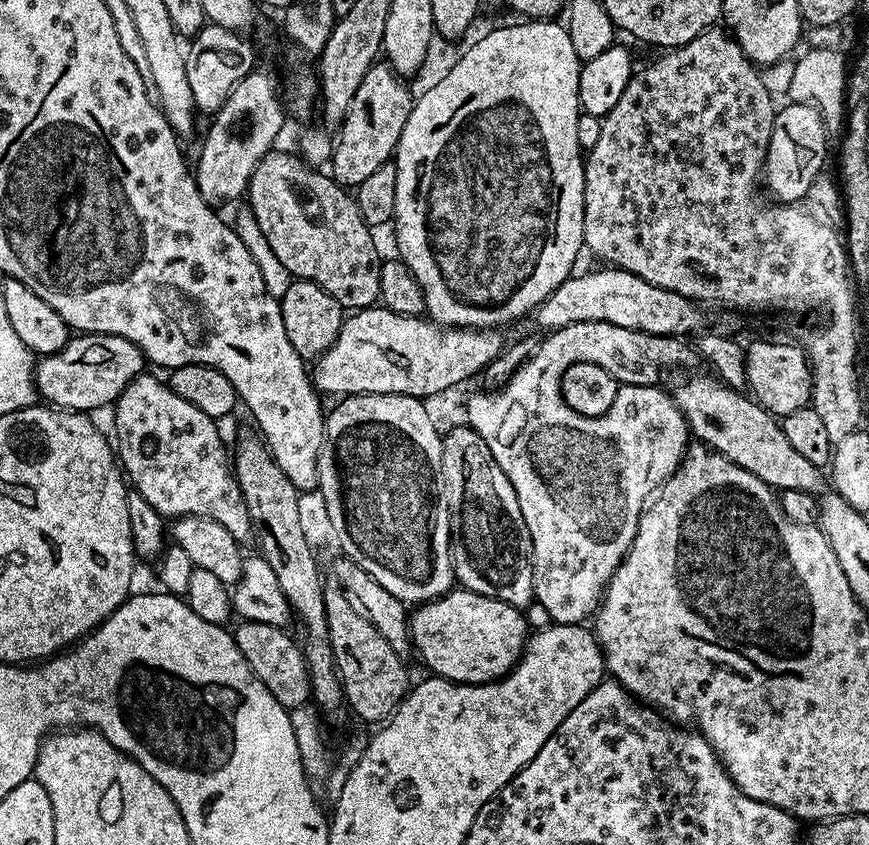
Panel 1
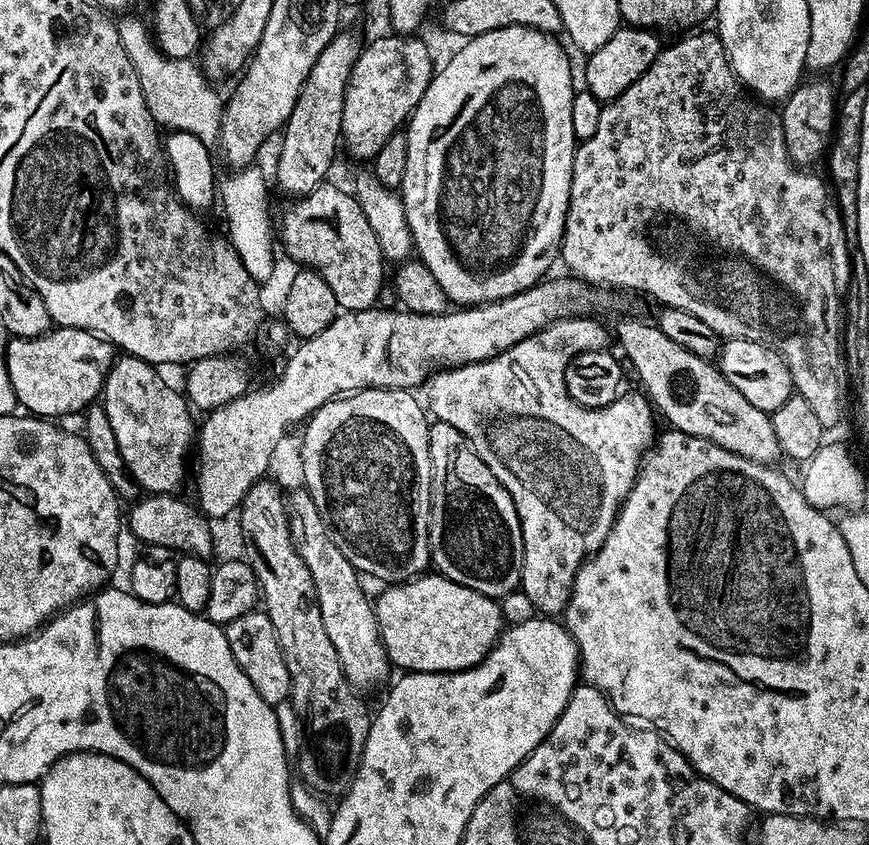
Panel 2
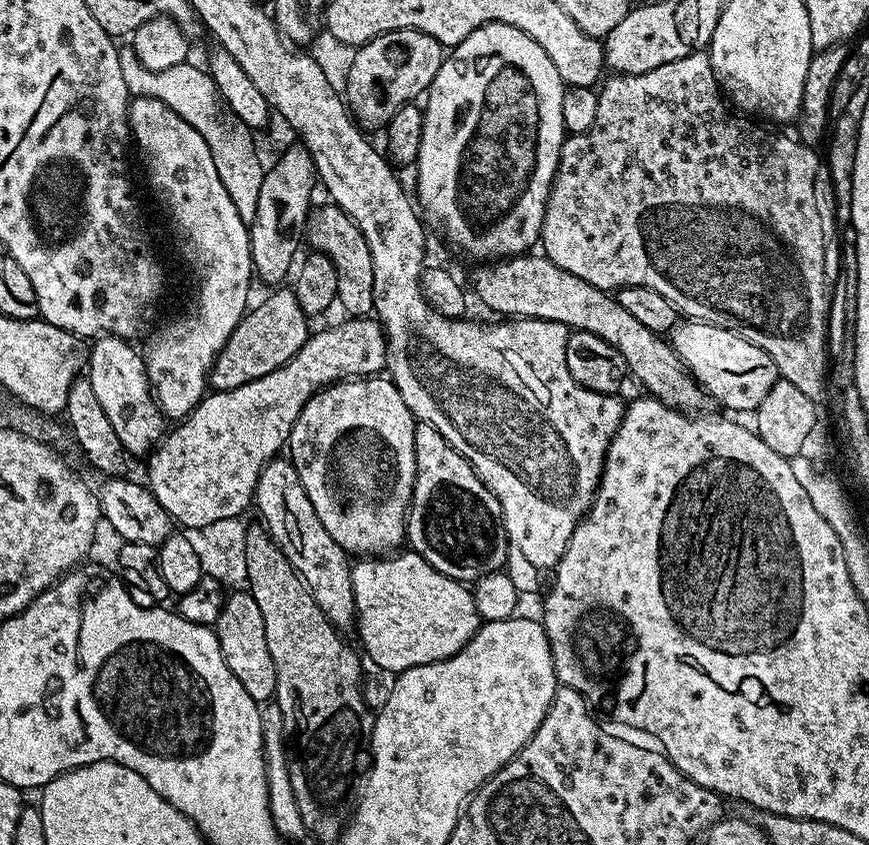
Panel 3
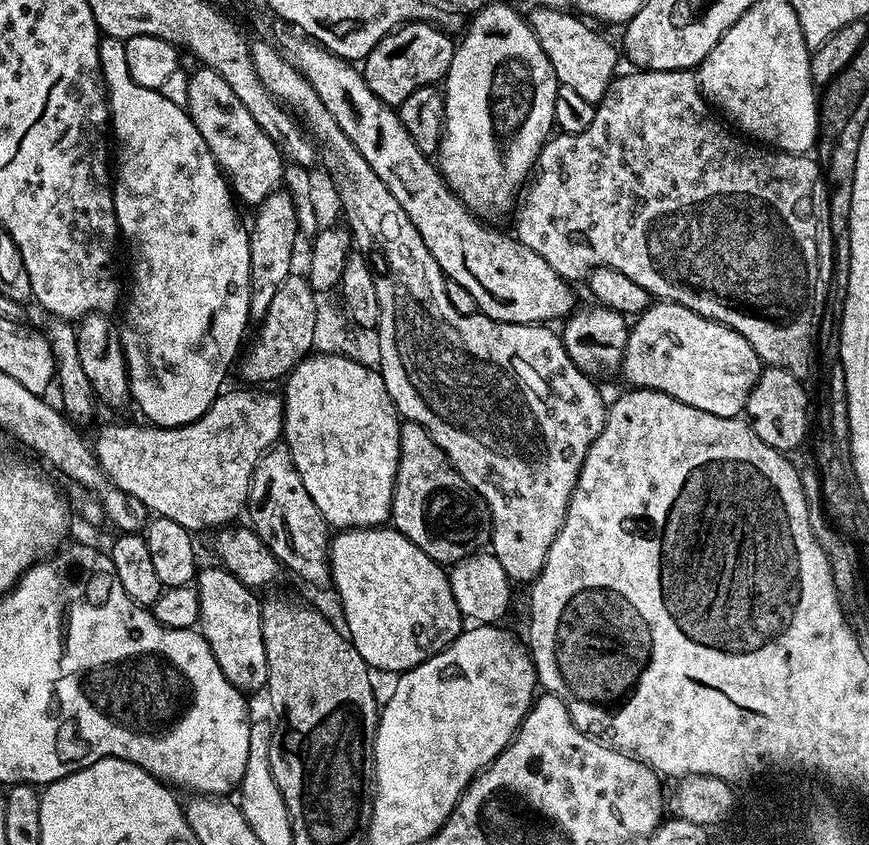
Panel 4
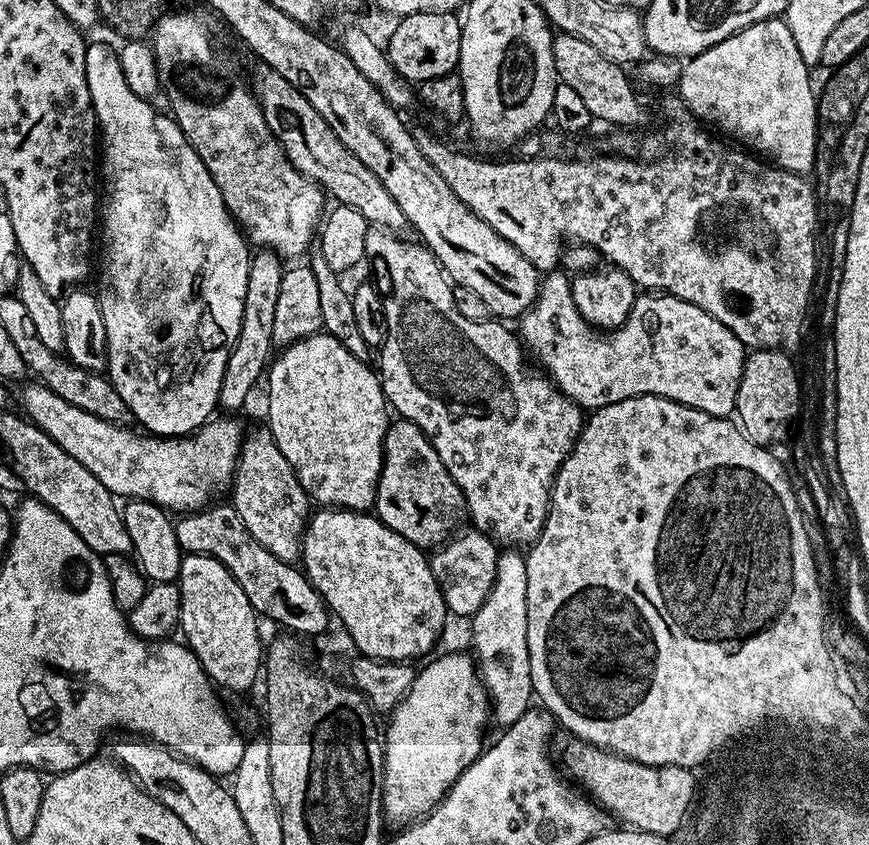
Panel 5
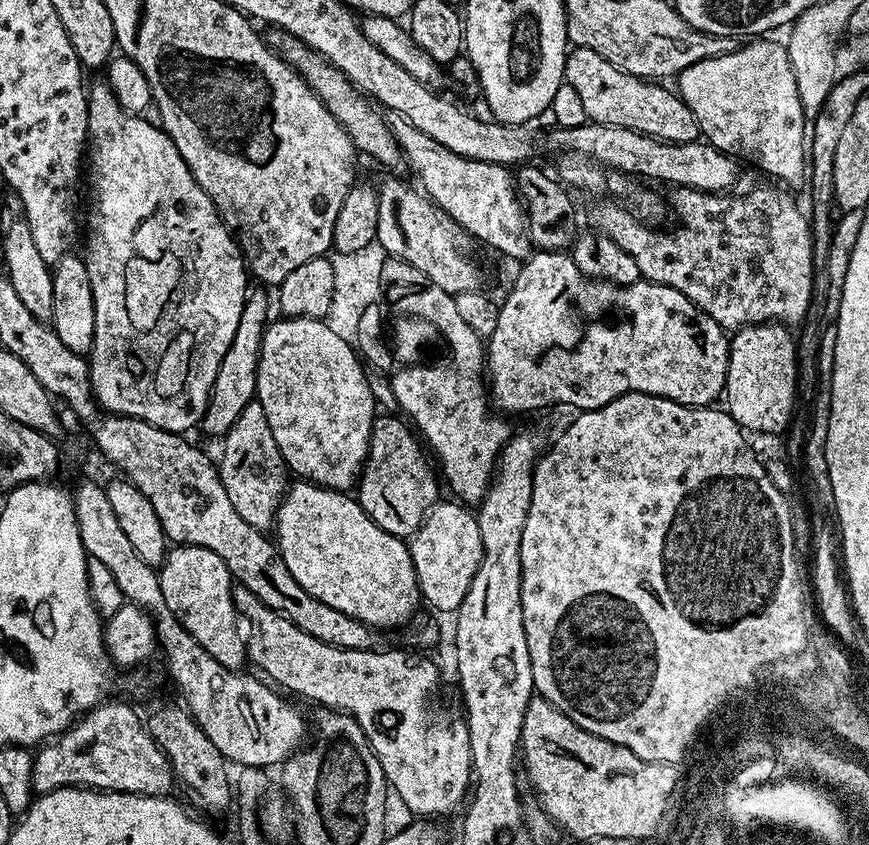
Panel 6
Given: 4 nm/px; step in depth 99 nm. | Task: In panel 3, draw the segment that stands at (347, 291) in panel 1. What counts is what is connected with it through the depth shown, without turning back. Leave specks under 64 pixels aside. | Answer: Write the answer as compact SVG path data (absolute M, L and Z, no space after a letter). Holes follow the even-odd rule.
M320 206L309 215L306 225L306 244L309 249L321 252L330 258L337 270L338 286L337 294L346 310L352 318L364 318L373 311L374 302L374 262L370 256L370 246L366 244L366 238L362 230L356 225L356 221L349 218L341 208L335 206Z

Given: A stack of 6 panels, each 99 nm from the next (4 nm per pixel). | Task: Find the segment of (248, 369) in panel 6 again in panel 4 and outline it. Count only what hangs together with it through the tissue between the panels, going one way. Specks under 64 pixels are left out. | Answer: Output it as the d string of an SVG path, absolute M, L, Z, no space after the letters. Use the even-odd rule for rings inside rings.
M285 190L271 192L255 209L256 217L250 223L248 245L250 246L250 306L248 315L253 321L263 320L266 310L270 310L270 302L274 294L278 294L278 286L293 275L291 254L296 245L294 236L298 231L296 225L296 204L292 196Z

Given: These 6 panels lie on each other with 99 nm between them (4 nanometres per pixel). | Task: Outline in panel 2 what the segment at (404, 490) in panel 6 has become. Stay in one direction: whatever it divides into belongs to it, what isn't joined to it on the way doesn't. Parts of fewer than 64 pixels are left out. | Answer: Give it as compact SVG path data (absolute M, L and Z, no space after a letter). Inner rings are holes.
M441 420L429 423L428 441L432 463L432 509L428 523L431 567L447 580L478 590L478 594L502 598L517 591L524 565L524 543L510 494L454 426Z

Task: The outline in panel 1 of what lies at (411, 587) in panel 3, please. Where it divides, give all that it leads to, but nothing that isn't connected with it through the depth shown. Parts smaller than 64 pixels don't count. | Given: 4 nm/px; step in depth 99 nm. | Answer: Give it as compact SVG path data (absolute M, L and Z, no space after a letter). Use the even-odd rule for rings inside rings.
M460 586L455 590L448 592L445 596L439 596L437 600L427 601L415 609L410 616L410 644L422 659L428 663L428 672L442 677L444 680L453 680L456 684L488 684L492 680L500 680L507 672L512 670L512 667L520 661L521 656L524 654L524 646L528 643L530 629L525 613L521 609L510 606L501 600L494 598L486 598L477 592L470 592L467 588Z

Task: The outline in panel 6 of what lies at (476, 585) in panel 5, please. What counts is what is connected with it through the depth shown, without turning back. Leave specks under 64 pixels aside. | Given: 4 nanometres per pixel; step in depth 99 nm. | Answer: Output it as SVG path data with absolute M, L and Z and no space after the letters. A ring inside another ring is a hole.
M438 502L428 513L423 526L411 537L410 547L423 603L452 614L462 606L466 590L470 590L470 582L474 582L474 574L478 574L484 551L476 512L460 502L444 503Z

